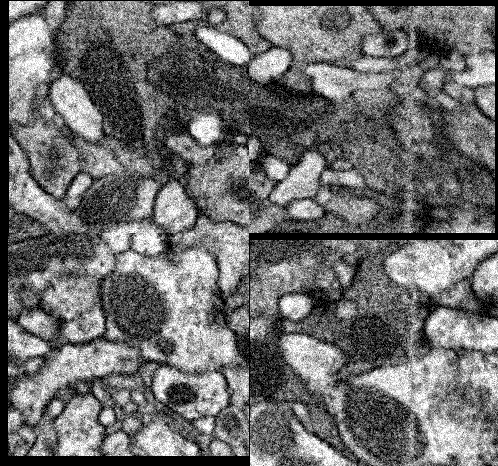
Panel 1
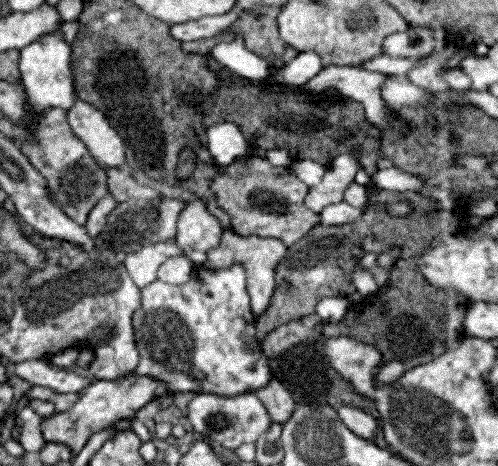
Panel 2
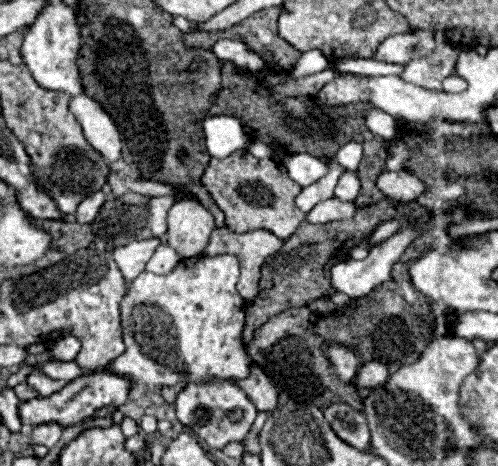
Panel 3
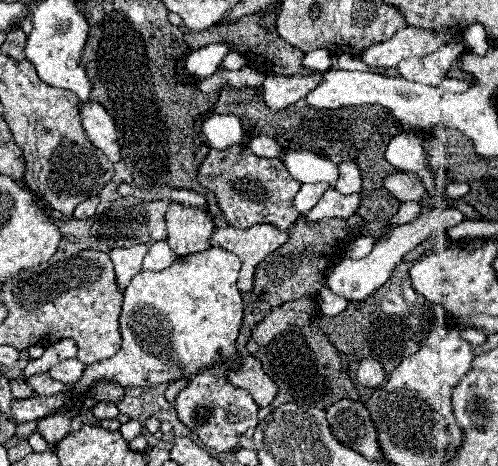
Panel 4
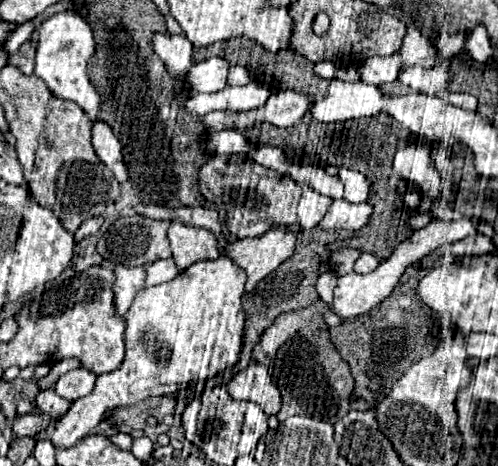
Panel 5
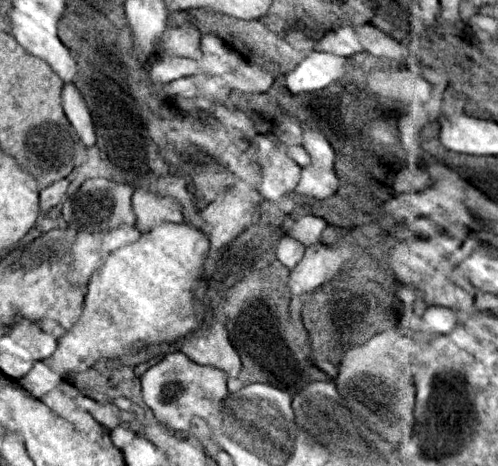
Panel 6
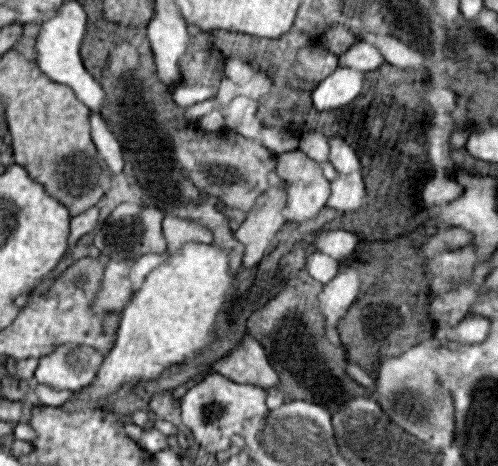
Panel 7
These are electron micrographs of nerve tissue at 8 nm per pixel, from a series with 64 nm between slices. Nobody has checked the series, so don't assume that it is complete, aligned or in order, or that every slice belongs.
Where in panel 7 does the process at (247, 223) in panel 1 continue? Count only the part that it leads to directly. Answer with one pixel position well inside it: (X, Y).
(221, 164)

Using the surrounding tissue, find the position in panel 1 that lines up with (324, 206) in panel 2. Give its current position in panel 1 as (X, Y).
(288, 201)

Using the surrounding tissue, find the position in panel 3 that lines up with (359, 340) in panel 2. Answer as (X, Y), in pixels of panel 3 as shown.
(347, 341)

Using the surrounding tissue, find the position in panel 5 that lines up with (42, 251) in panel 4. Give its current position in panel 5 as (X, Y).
(48, 267)

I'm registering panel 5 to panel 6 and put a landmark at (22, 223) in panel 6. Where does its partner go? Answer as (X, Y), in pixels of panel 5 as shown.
(57, 263)

